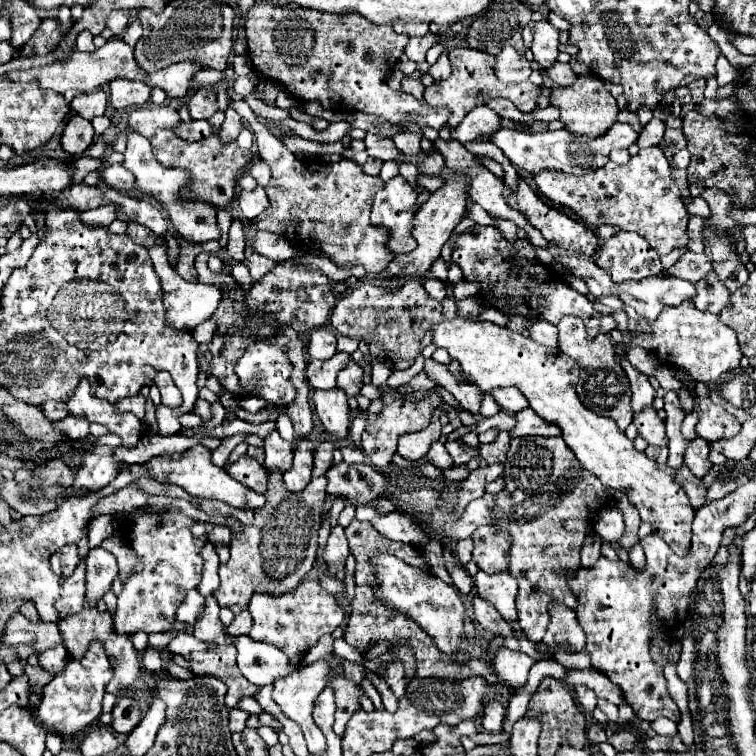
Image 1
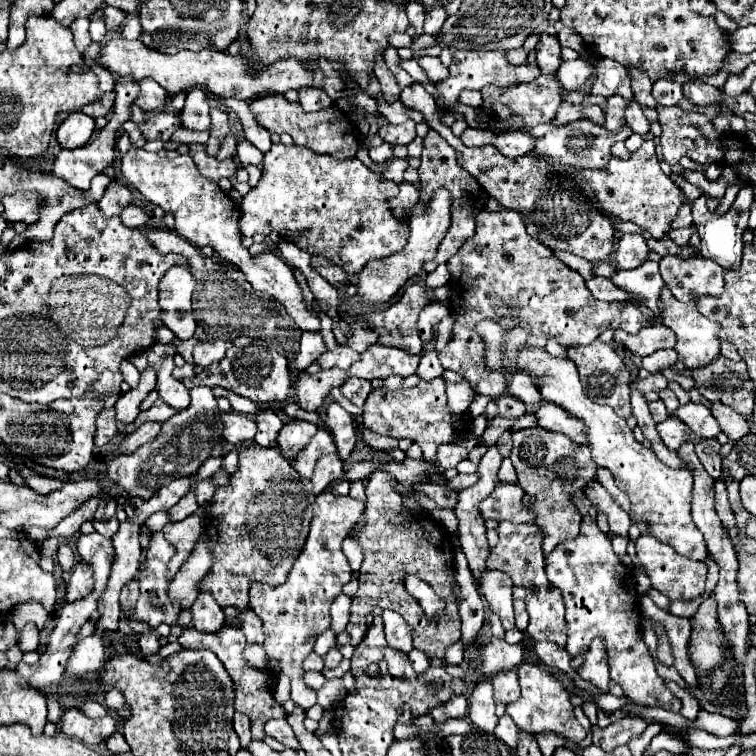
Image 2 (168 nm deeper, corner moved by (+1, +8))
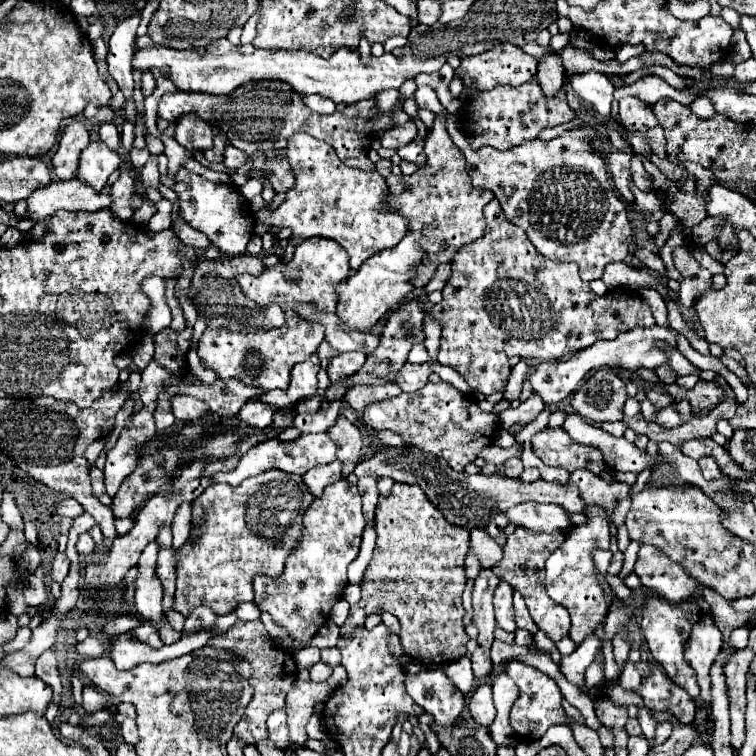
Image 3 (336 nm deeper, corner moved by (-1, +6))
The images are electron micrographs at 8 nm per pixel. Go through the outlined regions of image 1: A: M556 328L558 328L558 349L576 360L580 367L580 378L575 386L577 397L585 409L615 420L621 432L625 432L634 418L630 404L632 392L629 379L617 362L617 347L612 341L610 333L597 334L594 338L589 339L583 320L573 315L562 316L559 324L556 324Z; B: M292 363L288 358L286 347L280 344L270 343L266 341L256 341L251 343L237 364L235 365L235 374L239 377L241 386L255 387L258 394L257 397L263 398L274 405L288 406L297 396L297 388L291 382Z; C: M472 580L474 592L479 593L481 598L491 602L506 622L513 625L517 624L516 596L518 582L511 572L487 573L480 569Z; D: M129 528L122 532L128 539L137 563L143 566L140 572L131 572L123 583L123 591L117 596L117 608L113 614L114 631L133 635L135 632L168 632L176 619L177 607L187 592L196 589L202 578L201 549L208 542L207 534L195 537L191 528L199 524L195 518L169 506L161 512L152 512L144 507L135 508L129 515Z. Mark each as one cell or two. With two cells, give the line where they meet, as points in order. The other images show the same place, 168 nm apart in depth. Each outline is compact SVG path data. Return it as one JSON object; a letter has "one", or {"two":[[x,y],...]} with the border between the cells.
{"A":"one","B":"one","C":"one","D":"one"}

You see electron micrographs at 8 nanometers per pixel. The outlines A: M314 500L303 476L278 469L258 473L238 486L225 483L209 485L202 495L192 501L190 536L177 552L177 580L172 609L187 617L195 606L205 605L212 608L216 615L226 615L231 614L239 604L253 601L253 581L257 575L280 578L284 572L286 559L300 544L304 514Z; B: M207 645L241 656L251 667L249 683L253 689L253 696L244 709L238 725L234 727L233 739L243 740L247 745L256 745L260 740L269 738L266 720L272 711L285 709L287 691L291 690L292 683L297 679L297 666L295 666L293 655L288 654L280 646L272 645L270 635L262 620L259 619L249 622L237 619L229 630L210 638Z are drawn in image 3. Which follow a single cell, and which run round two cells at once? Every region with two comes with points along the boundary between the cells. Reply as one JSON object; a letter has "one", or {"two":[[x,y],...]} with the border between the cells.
{"A":"one","B":"one"}

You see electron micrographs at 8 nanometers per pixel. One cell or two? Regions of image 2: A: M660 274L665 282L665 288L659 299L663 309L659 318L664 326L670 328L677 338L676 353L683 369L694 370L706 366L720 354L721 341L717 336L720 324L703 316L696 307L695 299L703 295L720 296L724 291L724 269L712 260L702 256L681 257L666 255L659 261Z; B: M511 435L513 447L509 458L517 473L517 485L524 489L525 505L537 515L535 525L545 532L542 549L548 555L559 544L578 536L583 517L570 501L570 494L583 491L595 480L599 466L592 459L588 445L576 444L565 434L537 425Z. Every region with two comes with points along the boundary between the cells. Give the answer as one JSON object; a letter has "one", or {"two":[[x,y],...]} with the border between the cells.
{"A":{"two":[[665,287],[681,301],[694,301]]},"B":"one"}

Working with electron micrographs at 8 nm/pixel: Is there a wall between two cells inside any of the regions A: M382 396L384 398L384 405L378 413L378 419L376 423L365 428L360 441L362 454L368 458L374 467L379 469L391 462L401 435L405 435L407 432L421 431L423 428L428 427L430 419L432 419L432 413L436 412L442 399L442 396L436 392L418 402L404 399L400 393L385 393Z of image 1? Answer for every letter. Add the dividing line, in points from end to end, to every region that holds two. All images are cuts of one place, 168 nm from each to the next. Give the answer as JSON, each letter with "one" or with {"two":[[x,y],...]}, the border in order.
{"A":"one"}

